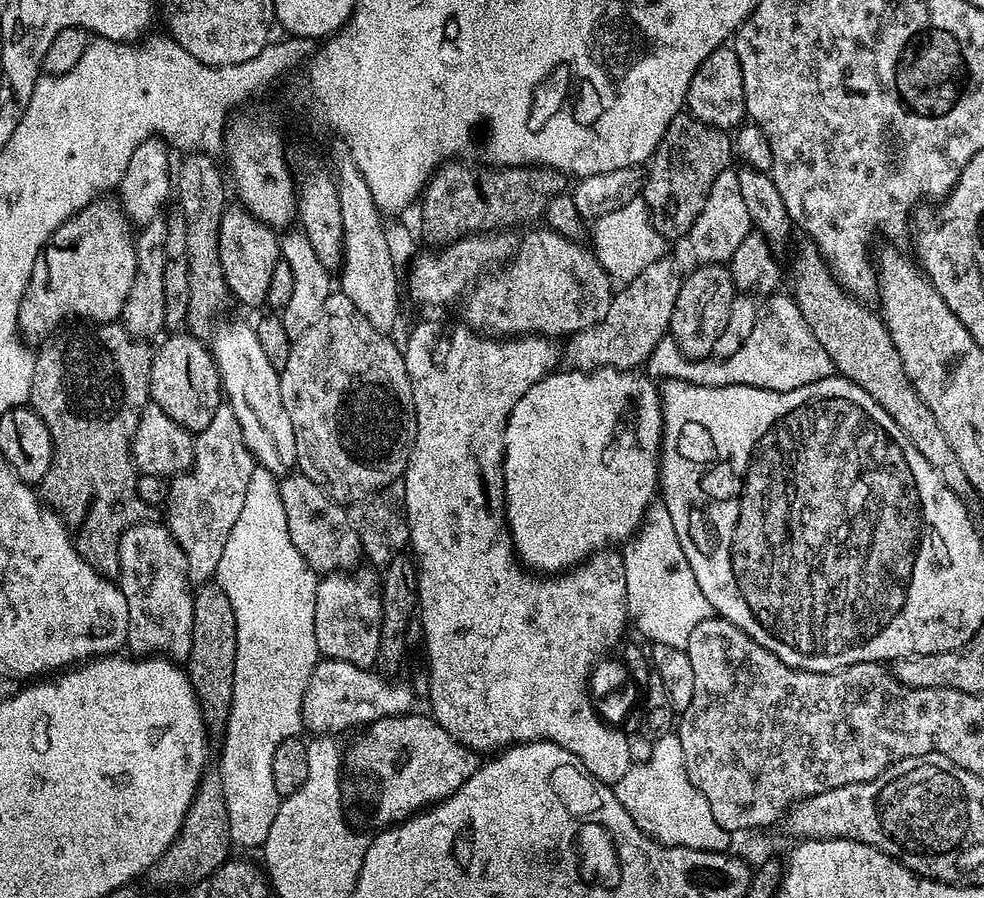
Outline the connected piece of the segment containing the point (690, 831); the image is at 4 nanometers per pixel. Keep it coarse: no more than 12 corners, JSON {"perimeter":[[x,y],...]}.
{"perimeter":[[679,735],[614,785],[645,834],[671,848],[730,844],[690,782]]}

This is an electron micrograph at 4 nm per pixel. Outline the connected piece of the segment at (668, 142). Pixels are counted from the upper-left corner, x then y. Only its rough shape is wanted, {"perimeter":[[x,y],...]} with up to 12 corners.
{"perimeter":[[674,117],[642,199],[665,241],[687,237],[734,160],[725,129]]}

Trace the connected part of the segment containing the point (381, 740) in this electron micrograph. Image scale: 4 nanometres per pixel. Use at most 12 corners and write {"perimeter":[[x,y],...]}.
{"perimeter":[[431,715],[373,720],[342,795],[376,826],[452,796],[482,756]]}

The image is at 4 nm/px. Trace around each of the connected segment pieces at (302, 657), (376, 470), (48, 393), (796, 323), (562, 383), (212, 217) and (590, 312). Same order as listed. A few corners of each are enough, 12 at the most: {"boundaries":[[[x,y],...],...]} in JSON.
{"boundaries":[[[257,466],[215,583],[236,619],[218,779],[259,849],[321,660],[317,573]],[[339,290],[279,369],[299,475],[391,489],[416,407],[401,345]],[[120,322],[36,352],[38,495],[98,574],[157,509],[132,439],[153,349]],[[789,293],[759,303],[715,384],[798,390],[833,375]],[[636,370],[529,383],[504,431],[516,555],[631,541],[664,419]],[[204,150],[174,168],[186,220],[191,335],[207,337],[230,293],[218,258],[226,207]],[[540,226],[467,293],[468,327],[567,338],[602,322],[614,281]]]}

